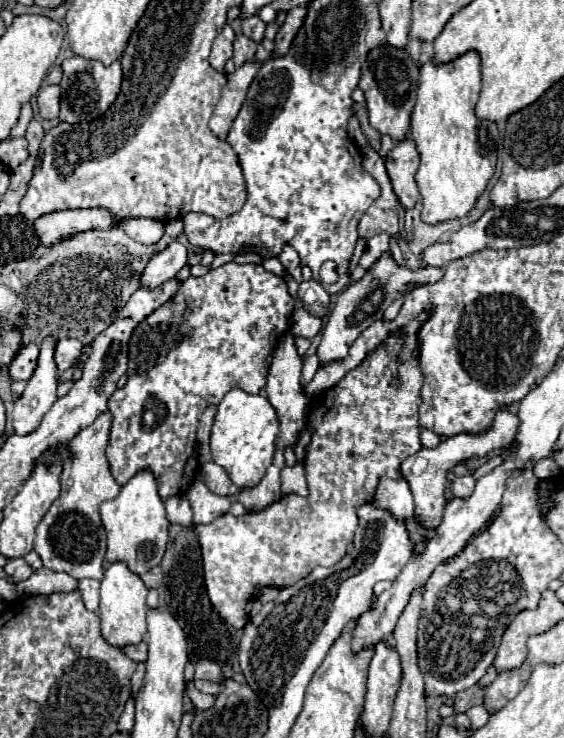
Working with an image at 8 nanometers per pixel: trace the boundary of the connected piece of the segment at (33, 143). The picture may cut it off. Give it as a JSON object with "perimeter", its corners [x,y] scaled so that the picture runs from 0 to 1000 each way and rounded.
{"perimeter":[[[57,163],[50,168],[50,176],[46,176],[46,190],[50,190],[50,203],[53,203],[53,211],[64,211],[67,209],[67,198],[78,187],[78,176],[71,171],[67,163]]]}

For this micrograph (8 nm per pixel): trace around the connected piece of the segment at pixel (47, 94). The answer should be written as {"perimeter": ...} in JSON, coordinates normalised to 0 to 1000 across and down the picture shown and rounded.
{"perimeter":[[[78,117],[64,133],[64,144],[67,144],[71,157],[78,163],[103,160],[103,152],[106,152],[103,138],[106,138],[106,119],[103,117]]]}

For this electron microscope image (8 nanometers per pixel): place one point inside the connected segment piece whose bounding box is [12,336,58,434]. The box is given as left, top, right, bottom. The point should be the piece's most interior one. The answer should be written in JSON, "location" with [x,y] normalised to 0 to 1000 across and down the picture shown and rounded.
{"location":[71,534]}

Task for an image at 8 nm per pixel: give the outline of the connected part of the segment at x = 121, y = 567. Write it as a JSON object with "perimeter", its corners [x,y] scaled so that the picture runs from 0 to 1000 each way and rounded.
{"perimeter":[[[199,762],[188,770],[184,783],[177,789],[177,827],[174,827],[181,837],[184,867],[191,867],[199,875],[209,875],[209,878],[220,878],[223,873],[252,870],[259,859],[259,829],[262,829],[259,805],[262,805],[262,797],[255,794],[248,780],[230,775],[227,764]]]}

